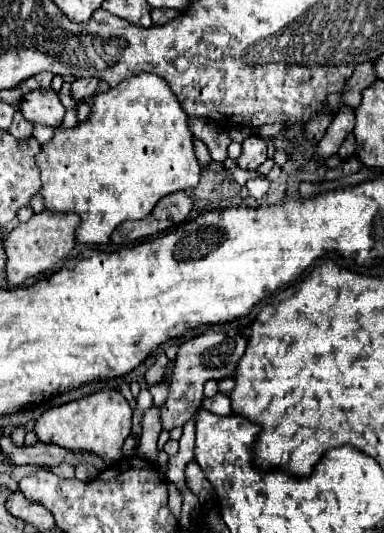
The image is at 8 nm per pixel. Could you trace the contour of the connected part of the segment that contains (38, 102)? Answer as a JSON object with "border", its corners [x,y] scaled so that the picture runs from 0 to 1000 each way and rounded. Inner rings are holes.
{"border":[[[104,165],[63,176],[47,203],[63,214],[63,221],[83,233],[115,233],[135,240],[161,233],[172,210],[151,176],[135,165]]]}

